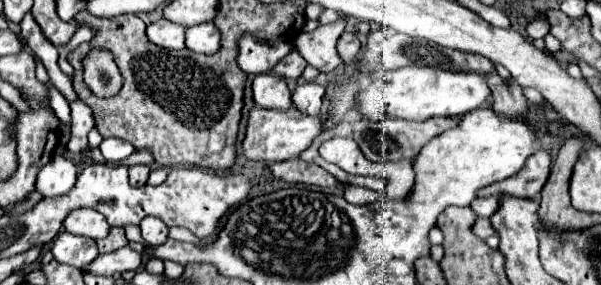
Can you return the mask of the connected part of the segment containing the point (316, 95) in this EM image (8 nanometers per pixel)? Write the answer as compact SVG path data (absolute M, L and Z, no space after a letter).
M316 81L300 83L292 93L292 103L302 109L302 113L318 113L324 99L324 87Z

